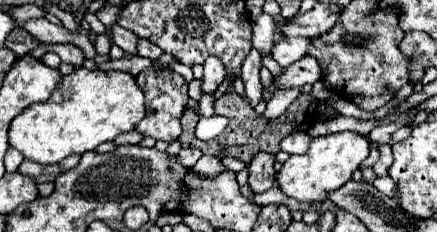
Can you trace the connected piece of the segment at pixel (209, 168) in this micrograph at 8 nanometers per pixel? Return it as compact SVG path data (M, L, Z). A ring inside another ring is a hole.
M201 156L193 170L195 170L197 174L201 172L203 176L213 176L213 174L223 172L225 168L223 168L223 164L221 164L221 160L219 160L217 156Z

